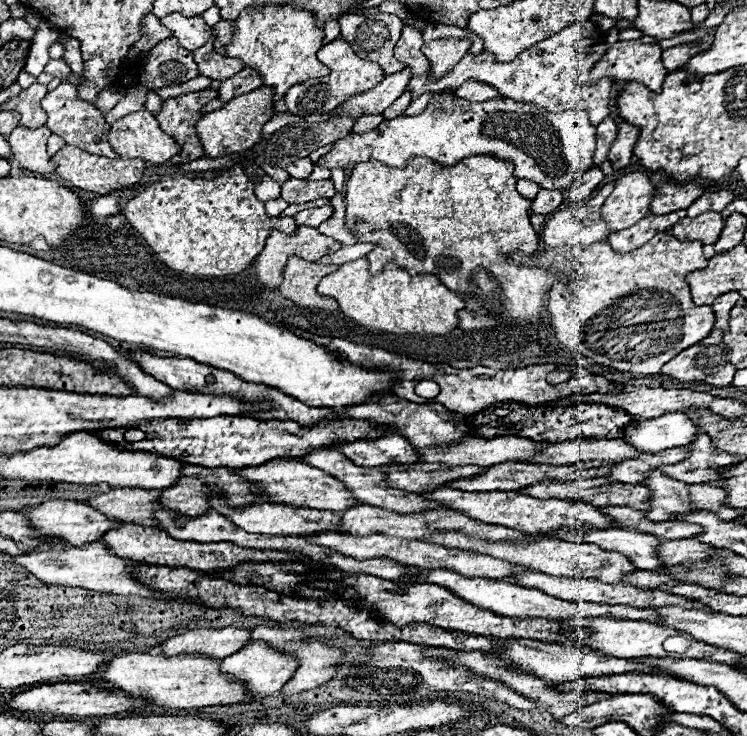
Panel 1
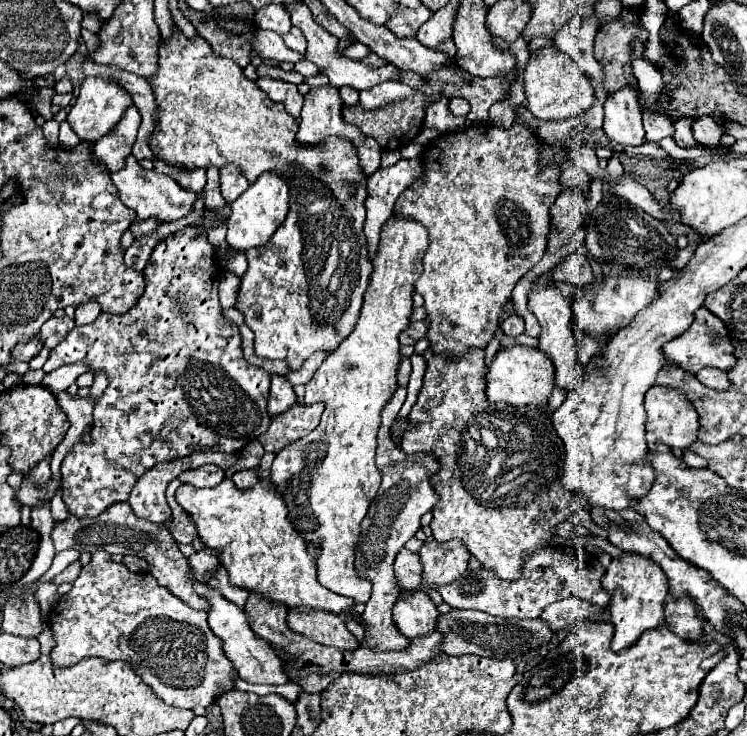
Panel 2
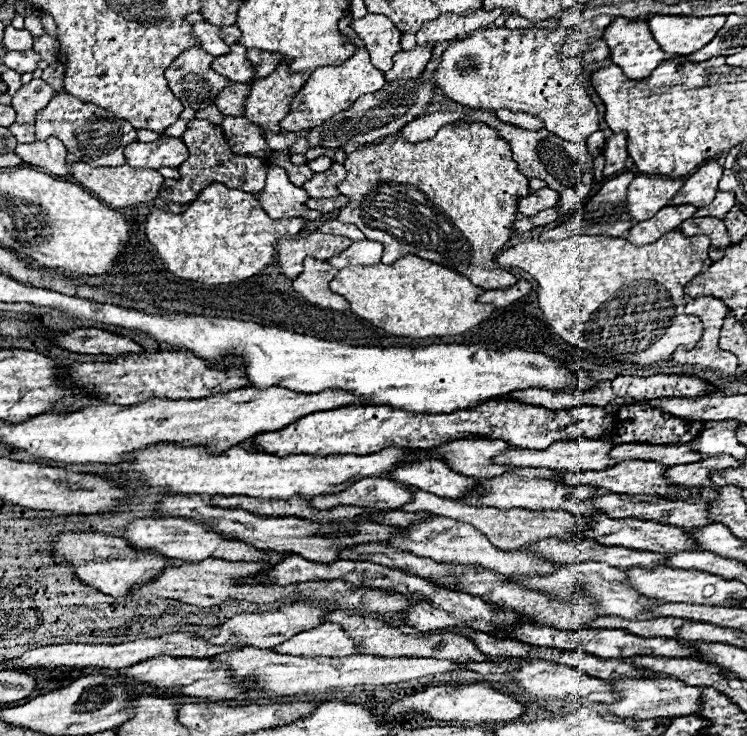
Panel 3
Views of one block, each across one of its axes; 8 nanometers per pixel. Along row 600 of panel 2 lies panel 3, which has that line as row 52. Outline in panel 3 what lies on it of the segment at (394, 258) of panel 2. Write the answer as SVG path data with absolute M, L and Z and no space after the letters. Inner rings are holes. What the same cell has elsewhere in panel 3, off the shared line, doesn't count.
M356 50L341 66L325 66L317 68L302 90L296 94L290 114L280 122L282 132L302 132L326 122L330 116L350 108L354 100L364 94L376 92L384 86L384 74L370 64L366 50Z

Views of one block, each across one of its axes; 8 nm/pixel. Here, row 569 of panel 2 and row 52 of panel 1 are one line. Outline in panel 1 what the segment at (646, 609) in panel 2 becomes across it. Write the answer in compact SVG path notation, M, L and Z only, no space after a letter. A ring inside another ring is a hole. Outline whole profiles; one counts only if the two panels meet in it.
M640 40L616 42L602 56L602 60L594 64L594 68L590 70L590 76L586 80L586 86L598 84L602 78L608 78L612 82L640 82L640 84L648 86L652 92L660 92L666 74L668 74L668 70L662 66L662 48L658 44L642 44Z

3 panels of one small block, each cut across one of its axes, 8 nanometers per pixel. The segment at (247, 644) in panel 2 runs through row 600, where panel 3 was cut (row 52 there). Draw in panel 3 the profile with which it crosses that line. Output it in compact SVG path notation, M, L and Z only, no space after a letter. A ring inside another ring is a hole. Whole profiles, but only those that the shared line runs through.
M208 22L194 24L194 36L200 40L200 48L212 56L224 56L230 52L230 46L222 40L220 28Z

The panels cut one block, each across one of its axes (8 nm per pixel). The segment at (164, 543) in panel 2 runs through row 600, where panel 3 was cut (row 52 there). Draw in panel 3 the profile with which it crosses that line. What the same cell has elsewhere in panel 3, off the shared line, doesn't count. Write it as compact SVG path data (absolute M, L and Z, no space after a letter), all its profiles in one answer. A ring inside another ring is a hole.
M202 48L184 50L182 56L174 60L174 64L166 70L168 88L180 98L184 108L204 110L214 104L218 92L228 88L230 80L222 74L216 74L210 64L214 56L202 52Z

